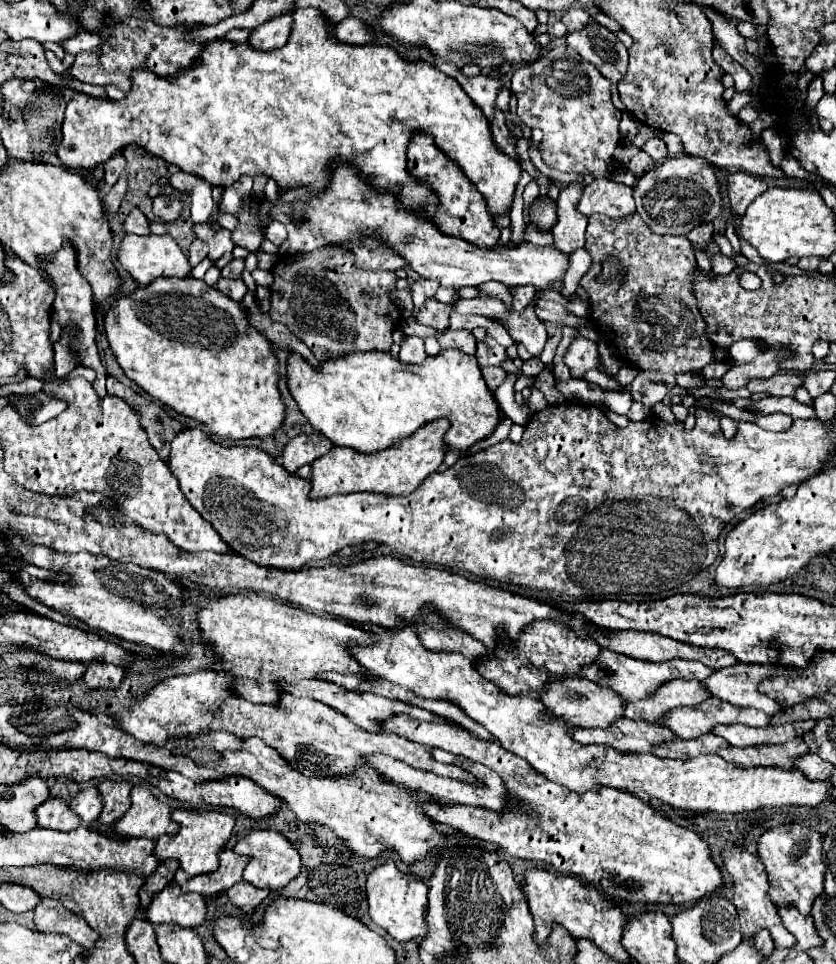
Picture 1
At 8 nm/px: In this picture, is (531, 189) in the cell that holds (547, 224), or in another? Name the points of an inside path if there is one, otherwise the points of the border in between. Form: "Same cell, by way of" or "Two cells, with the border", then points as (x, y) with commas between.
Two cells, with the border (530, 225), (529, 215), (527, 215), (527, 209), (528, 206), (540, 194)

